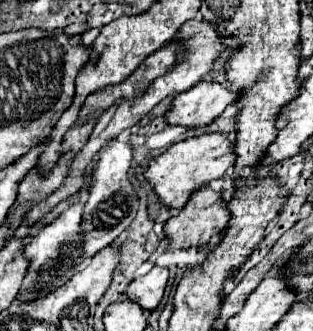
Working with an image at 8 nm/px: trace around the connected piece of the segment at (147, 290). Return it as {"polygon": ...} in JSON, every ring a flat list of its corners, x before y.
{"polygon":[[154,266,148,274,136,276,130,282,130,286,126,290,126,296,132,302,140,304,144,310,154,310,164,296,166,284,168,284,168,270,160,268,160,266]]}

